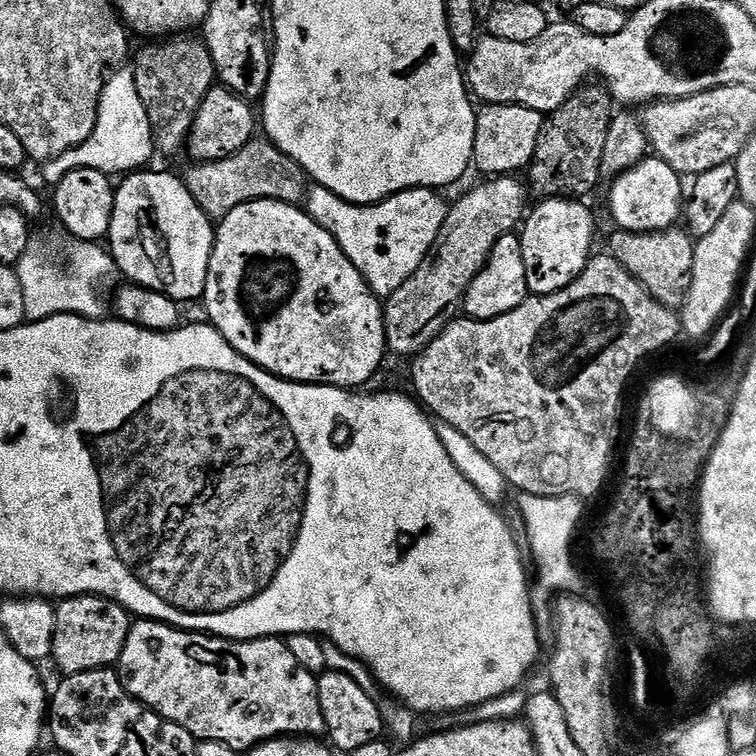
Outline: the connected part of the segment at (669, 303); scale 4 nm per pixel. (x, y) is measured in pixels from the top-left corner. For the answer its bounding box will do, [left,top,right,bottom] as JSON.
[607,226,694,310]

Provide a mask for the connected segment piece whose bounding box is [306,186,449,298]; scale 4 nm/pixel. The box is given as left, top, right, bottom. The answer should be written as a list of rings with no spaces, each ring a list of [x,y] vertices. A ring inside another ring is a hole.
[[[312,186],[306,197],[306,211],[336,239],[373,292],[387,298],[424,265],[435,249],[449,209],[440,196],[431,188],[411,188],[387,196],[379,204],[351,204],[330,190]]]

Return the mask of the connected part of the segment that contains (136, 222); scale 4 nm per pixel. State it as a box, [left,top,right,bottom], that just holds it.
[106,170,216,302]

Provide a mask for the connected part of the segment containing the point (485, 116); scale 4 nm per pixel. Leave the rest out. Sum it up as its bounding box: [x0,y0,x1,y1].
[474,104,545,178]

